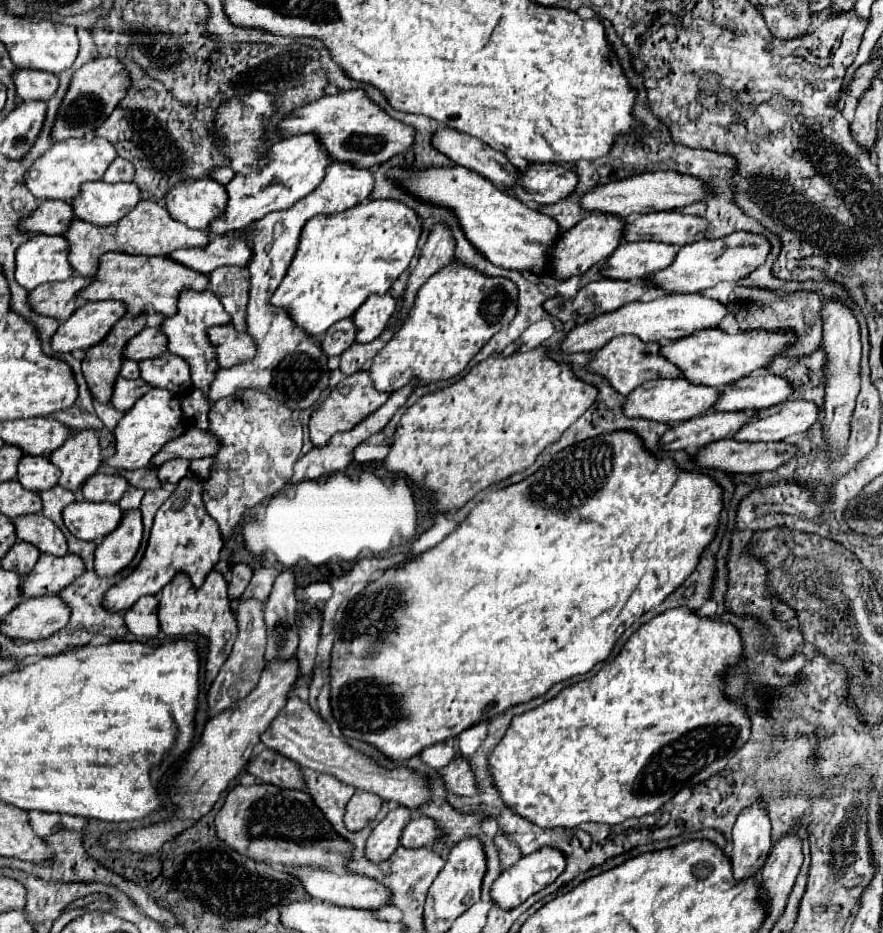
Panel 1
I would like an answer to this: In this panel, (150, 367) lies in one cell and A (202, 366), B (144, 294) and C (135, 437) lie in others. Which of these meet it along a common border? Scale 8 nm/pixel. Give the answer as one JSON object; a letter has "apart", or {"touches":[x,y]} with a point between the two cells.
{"A":{"touches":[186,362]},"B":"apart","C":{"touches":[168,392]}}

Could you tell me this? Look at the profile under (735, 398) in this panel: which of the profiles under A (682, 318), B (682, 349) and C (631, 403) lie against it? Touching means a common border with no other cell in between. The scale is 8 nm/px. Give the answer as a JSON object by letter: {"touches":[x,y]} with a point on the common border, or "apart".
{"A":"apart","B":{"touches":[743,376]},"C":{"touches":[716,400]}}

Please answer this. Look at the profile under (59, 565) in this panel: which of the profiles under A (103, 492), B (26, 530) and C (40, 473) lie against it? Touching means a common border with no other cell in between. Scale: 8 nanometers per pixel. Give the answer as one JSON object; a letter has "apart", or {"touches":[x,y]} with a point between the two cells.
{"A":"apart","B":{"touches":[54,554]},"C":"apart"}

